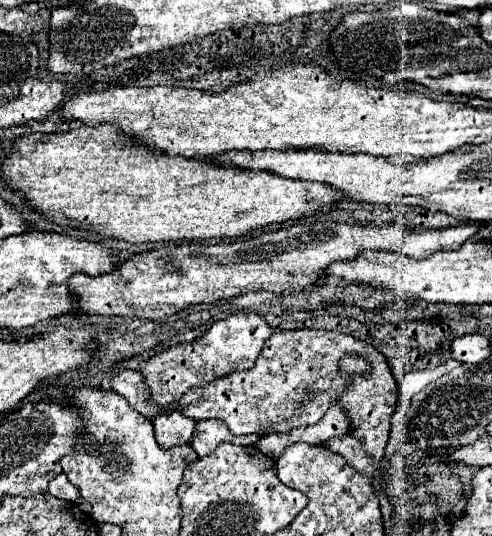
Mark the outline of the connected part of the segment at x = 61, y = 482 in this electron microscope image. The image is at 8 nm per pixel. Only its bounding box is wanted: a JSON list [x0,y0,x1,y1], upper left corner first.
[49,474,81,502]

